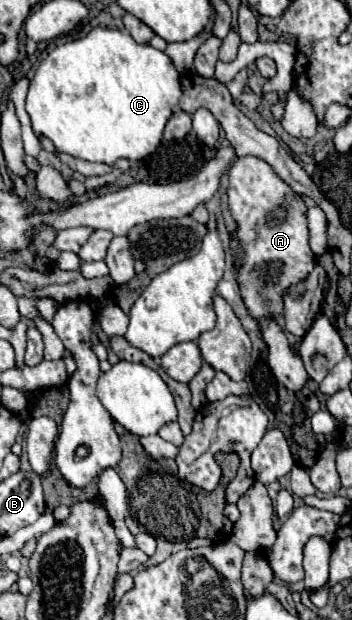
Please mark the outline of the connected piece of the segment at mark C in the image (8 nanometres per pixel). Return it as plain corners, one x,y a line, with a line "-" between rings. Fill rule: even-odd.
94,27
84,39
76,39
76,41
70,41
70,43
64,43
64,45
58,45
42,63
40,67
36,69
36,75
30,83
30,91
28,91
28,99
26,99
26,111
32,119
32,127
34,127
34,133
36,135
46,135
48,139
52,139
52,143
72,155
72,157
78,157
78,159
84,159
84,161
116,161
120,157
146,157
150,155
158,143
160,143
160,137
162,137
162,131
164,131
164,125
168,121
168,117
174,113
176,105
178,105
178,99
182,95
182,87
180,87
180,75
178,71
174,69
172,65
172,59
150,47
150,45
140,45
136,43
130,33
126,31
118,31
118,29
102,29
102,27

